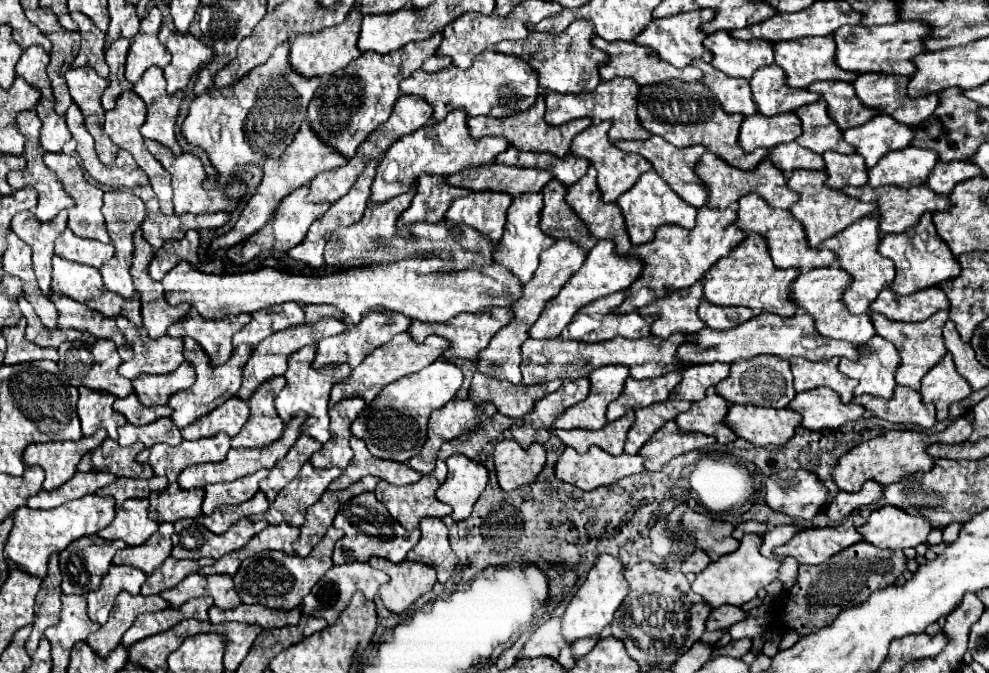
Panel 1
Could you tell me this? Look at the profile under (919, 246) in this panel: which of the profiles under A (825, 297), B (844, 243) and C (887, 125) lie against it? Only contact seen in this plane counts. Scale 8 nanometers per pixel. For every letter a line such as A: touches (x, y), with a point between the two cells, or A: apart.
A: apart
B: touches (888, 258)
C: apart

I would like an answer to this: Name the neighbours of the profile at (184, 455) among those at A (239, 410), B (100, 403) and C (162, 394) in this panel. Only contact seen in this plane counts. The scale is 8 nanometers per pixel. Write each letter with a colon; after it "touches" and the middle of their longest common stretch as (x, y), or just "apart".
A: touches (208, 437)
B: apart
C: apart

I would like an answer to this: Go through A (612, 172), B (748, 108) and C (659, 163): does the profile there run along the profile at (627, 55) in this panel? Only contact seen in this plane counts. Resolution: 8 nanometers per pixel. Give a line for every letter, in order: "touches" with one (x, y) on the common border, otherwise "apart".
A: apart
B: touches (700, 70)
C: apart

